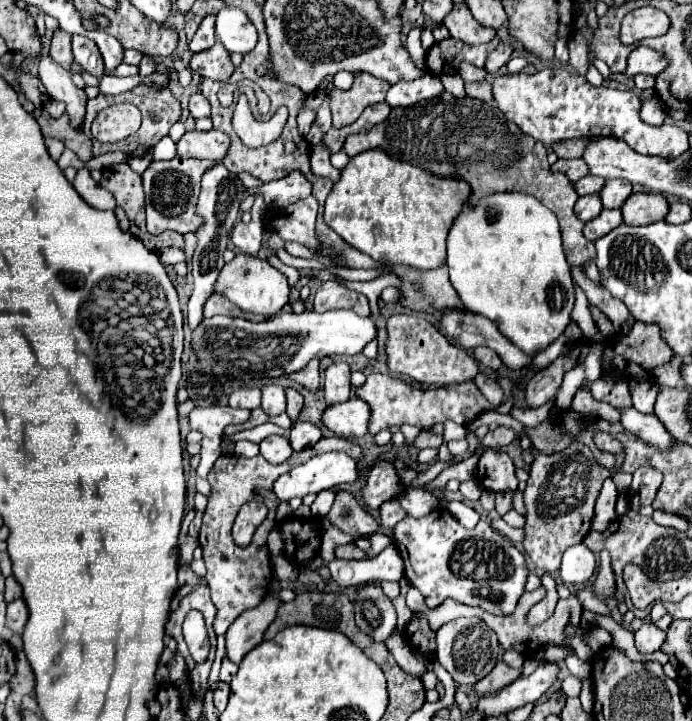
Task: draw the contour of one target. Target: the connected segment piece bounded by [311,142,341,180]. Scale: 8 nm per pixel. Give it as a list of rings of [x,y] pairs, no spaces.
[[[323,142],[313,146],[313,154],[311,154],[311,170],[315,172],[315,176],[327,176],[331,180],[339,178],[339,170],[331,166],[329,162],[331,152],[327,152],[327,146],[323,146]]]

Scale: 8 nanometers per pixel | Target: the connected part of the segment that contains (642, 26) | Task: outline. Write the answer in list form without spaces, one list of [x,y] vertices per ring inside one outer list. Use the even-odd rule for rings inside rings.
[[[637,8],[623,18],[619,40],[621,44],[631,46],[643,38],[663,36],[669,26],[671,26],[671,20],[669,16],[665,16],[665,12],[655,8]]]

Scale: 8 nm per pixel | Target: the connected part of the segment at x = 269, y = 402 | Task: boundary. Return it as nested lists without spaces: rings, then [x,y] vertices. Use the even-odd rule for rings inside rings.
[[[271,384],[271,386],[263,386],[263,402],[261,408],[265,410],[265,414],[269,416],[277,416],[285,412],[285,390],[283,386]]]

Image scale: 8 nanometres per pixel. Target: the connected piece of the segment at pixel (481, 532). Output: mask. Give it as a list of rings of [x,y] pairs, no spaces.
[[[437,506],[421,518],[405,516],[393,528],[391,536],[405,560],[407,580],[421,590],[429,608],[437,608],[443,600],[453,598],[497,616],[515,612],[529,574],[525,556],[509,538],[493,530],[485,520],[481,520],[473,530],[465,530],[465,526],[461,526],[445,506]]]

